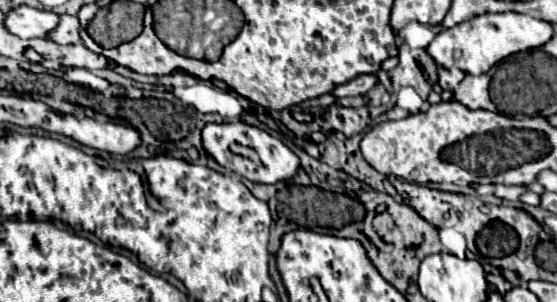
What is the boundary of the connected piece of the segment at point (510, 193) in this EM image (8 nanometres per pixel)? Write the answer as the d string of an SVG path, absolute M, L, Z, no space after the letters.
M495 185L493 195L499 199L507 199L507 201L517 201L521 193L525 193L525 187L517 187L517 185Z

